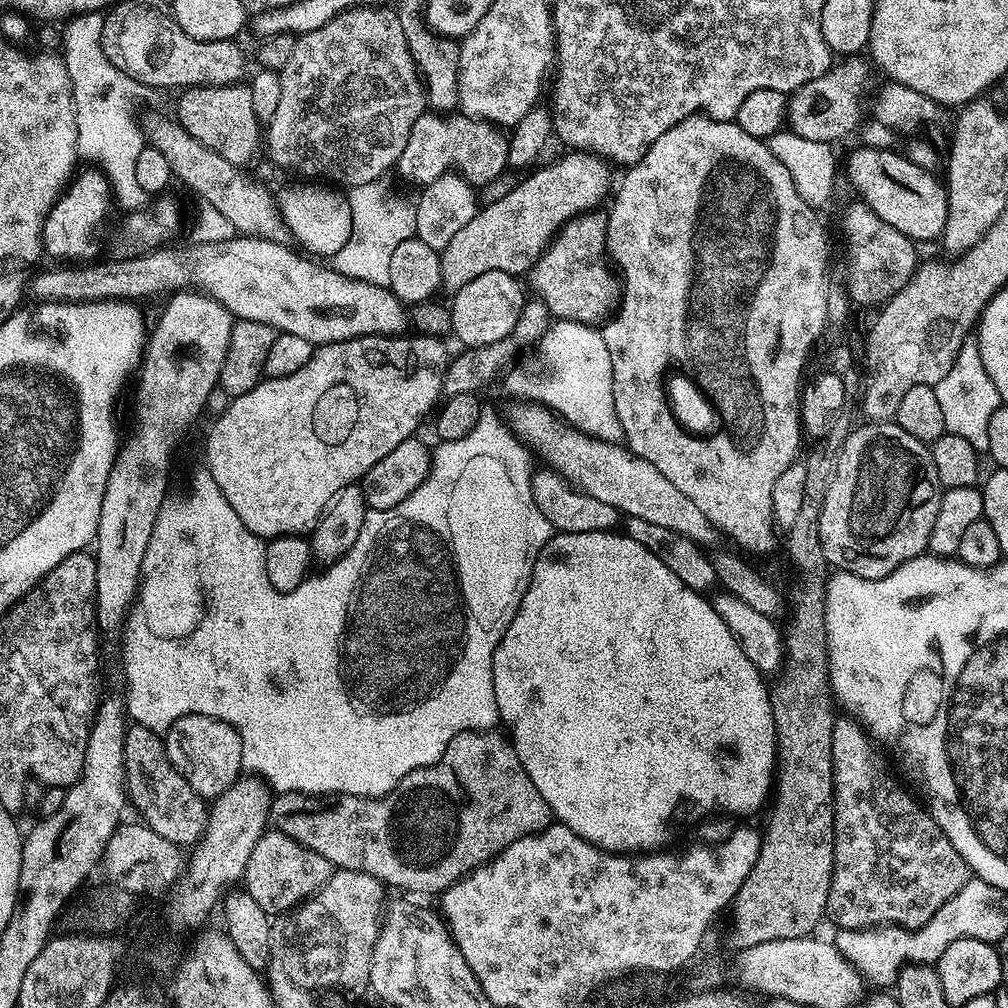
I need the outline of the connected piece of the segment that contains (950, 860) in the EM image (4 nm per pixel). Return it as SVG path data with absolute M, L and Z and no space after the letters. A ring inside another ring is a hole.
M852 714L837 715L834 722L834 734L832 735L832 802L836 809L834 820L834 874L830 882L830 898L828 899L826 916L829 921L832 919L837 924L835 927L840 930L845 928L875 928L877 926L899 926L907 930L920 928L926 922L930 922L930 918L934 918L934 914L938 914L940 907L946 902L950 902L950 898L954 898L954 894L958 894L958 890L962 890L962 886L966 886L966 882L970 878L970 869L968 863L962 858L962 854L958 854L958 850L954 850L954 846L950 846L950 838L946 838L946 834L940 829L938 822L932 817L927 807L921 801L919 804L896 781L897 773L894 771L890 760L890 765L888 765L887 759L889 760L889 757L881 751L877 741L872 739L856 716Z

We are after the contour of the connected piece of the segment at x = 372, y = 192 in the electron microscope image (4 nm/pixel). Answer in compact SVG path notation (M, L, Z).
M381 178L366 182L366 186L354 186L347 189L350 210L353 211L353 229L346 246L331 257L330 264L335 271L351 280L373 284L378 288L387 288L390 282L390 258L402 242L416 236L416 209L410 204L390 204L384 194L390 188L389 181Z

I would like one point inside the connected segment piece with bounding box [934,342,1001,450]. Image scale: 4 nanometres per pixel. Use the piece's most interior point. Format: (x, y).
(968, 399)

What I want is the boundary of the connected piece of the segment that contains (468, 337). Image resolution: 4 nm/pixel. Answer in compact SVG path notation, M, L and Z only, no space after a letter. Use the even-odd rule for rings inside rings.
M490 270L486 274L478 274L478 278L466 282L455 289L452 310L453 337L461 340L464 348L489 346L490 342L499 342L506 338L517 325L519 315L526 301L521 281L502 270Z

